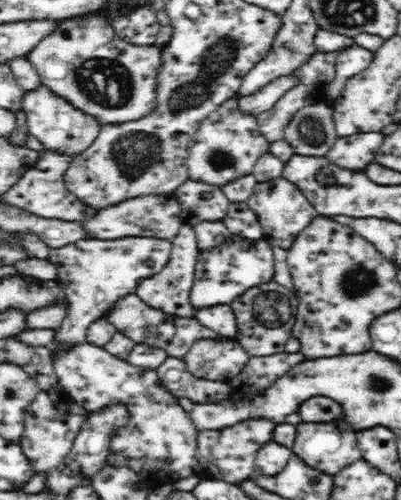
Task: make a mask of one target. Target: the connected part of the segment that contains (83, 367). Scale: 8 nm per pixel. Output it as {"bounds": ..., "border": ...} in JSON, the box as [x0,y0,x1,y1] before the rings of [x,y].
{"bounds":[52,341,202,483],"border":[[[88,341],[63,348],[52,343],[53,363],[59,385],[88,412],[101,411],[120,403],[129,410],[129,421],[111,436],[106,463],[111,467],[129,467],[142,483],[172,483],[202,473],[196,456],[198,429],[178,398],[161,387],[157,370],[135,367]]]}

